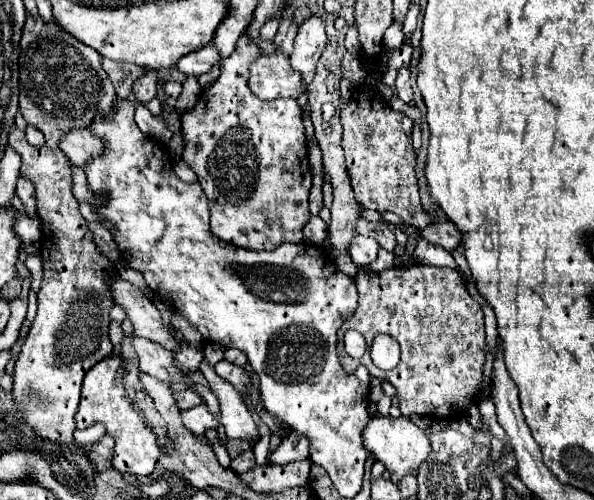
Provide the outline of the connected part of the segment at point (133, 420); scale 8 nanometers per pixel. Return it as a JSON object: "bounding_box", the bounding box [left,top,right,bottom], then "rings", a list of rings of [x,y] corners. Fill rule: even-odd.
{"bounding_box":[75,354,167,476],"rings":[[[111,354],[111,356],[103,358],[99,364],[95,364],[95,368],[91,368],[91,372],[87,372],[87,376],[83,380],[81,404],[75,414],[75,420],[77,420],[77,428],[85,428],[95,422],[103,422],[107,426],[107,434],[115,438],[113,468],[119,472],[147,476],[155,470],[159,454],[167,450],[159,450],[159,446],[155,442],[157,438],[153,434],[153,426],[131,404],[127,390],[125,390],[125,380],[123,380],[123,364],[125,362],[123,362],[121,354]]]}

